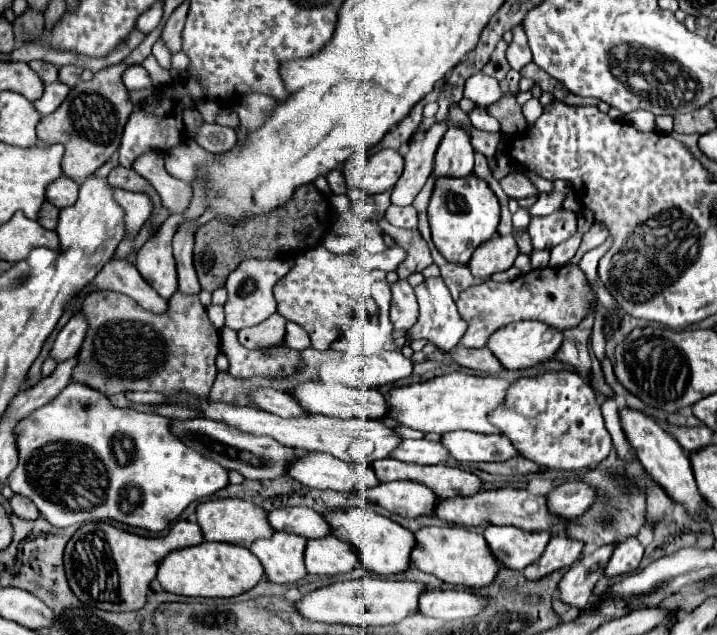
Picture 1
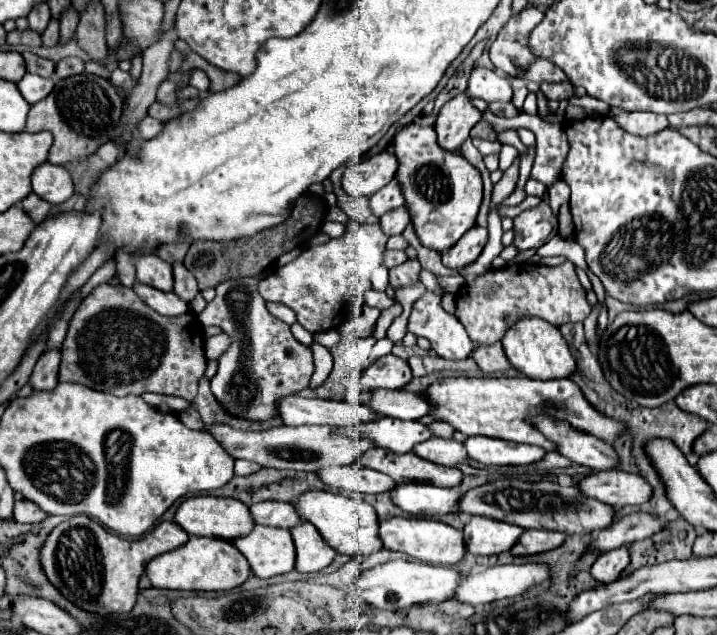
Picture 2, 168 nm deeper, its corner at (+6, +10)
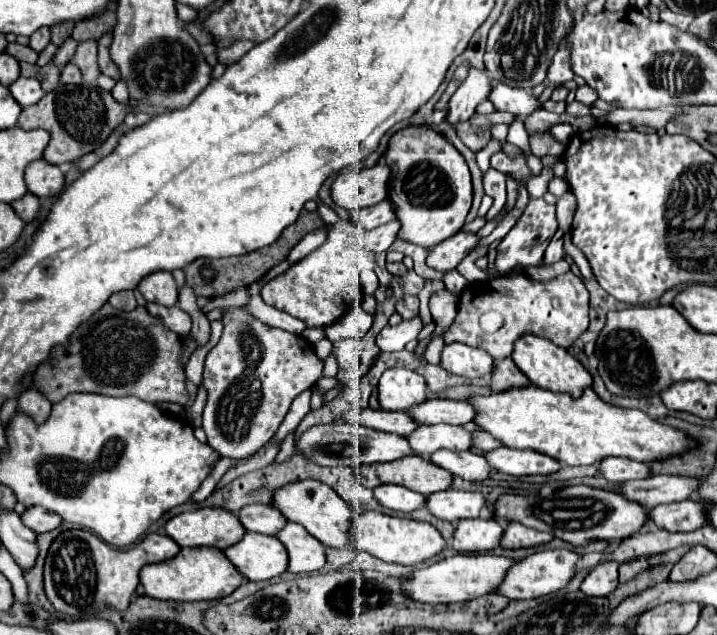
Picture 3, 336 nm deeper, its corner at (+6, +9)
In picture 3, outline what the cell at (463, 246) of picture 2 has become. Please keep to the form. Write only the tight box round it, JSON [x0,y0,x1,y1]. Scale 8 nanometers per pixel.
[426,231,480,271]

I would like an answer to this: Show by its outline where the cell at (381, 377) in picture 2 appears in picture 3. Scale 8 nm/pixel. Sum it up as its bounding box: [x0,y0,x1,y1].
[378,367,426,411]

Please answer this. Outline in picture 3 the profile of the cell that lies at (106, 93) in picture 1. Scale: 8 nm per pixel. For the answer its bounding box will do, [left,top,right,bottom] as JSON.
[18,85,126,165]

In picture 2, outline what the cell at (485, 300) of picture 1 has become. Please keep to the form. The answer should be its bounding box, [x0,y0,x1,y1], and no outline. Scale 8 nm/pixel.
[456,262,590,346]

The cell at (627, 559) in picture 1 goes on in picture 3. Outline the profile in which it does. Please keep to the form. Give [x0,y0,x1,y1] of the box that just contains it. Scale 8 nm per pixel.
[580,561,618,597]

